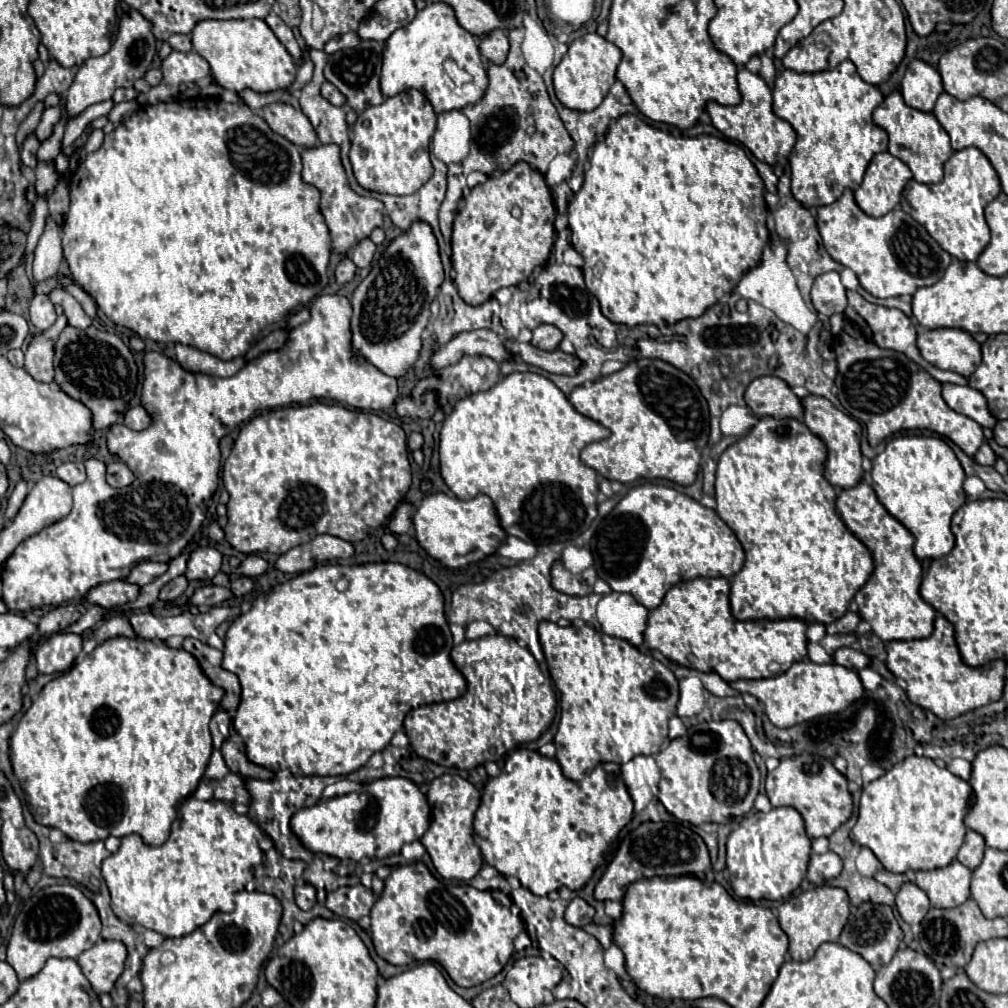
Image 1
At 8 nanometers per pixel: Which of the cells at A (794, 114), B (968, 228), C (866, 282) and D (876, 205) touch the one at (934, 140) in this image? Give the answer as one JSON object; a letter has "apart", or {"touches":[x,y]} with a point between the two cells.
{"A":{"touches":[880,126]},"B":{"touches":[942,173]},"C":"apart","D":{"touches":[902,162]}}

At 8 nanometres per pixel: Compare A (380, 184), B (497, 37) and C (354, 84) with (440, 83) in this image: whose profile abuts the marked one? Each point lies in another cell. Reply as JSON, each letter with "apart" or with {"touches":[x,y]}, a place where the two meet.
{"A":{"touches":[420,92]},"B":{"touches":[479,52]},"C":{"touches":[381,59]}}

